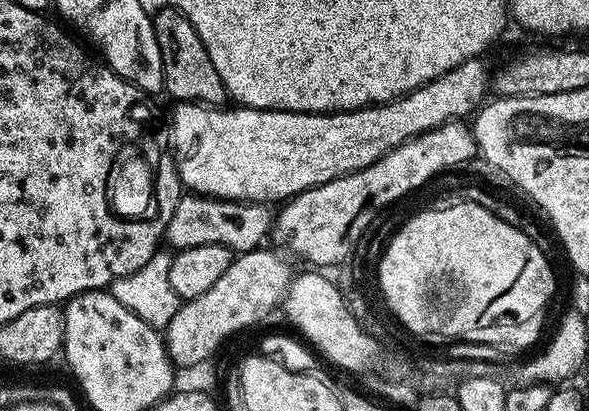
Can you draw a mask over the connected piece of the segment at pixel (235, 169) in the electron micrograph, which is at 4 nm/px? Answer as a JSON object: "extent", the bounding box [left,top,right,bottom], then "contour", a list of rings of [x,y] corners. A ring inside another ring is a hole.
{"extent":[168,57,492,204],"contour":[[[481,57],[470,58],[464,64],[460,64],[455,70],[444,72],[436,80],[424,84],[418,90],[404,95],[403,98],[393,98],[390,102],[383,102],[377,106],[364,106],[361,110],[344,110],[332,114],[297,114],[295,110],[257,110],[251,106],[235,105],[235,110],[226,110],[222,106],[204,106],[201,102],[180,102],[173,108],[174,111],[168,114],[168,126],[172,131],[172,137],[169,139],[168,146],[174,155],[174,167],[178,173],[178,179],[182,181],[183,187],[187,191],[203,195],[207,198],[223,198],[233,202],[265,202],[267,204],[278,204],[283,200],[289,200],[294,195],[304,192],[308,188],[316,188],[320,184],[328,184],[328,180],[339,178],[345,174],[356,172],[360,168],[368,168],[380,156],[384,156],[392,148],[404,144],[410,138],[420,136],[437,126],[443,126],[446,122],[456,122],[466,120],[471,117],[487,101],[488,91],[492,86],[492,70],[482,63]]]}

